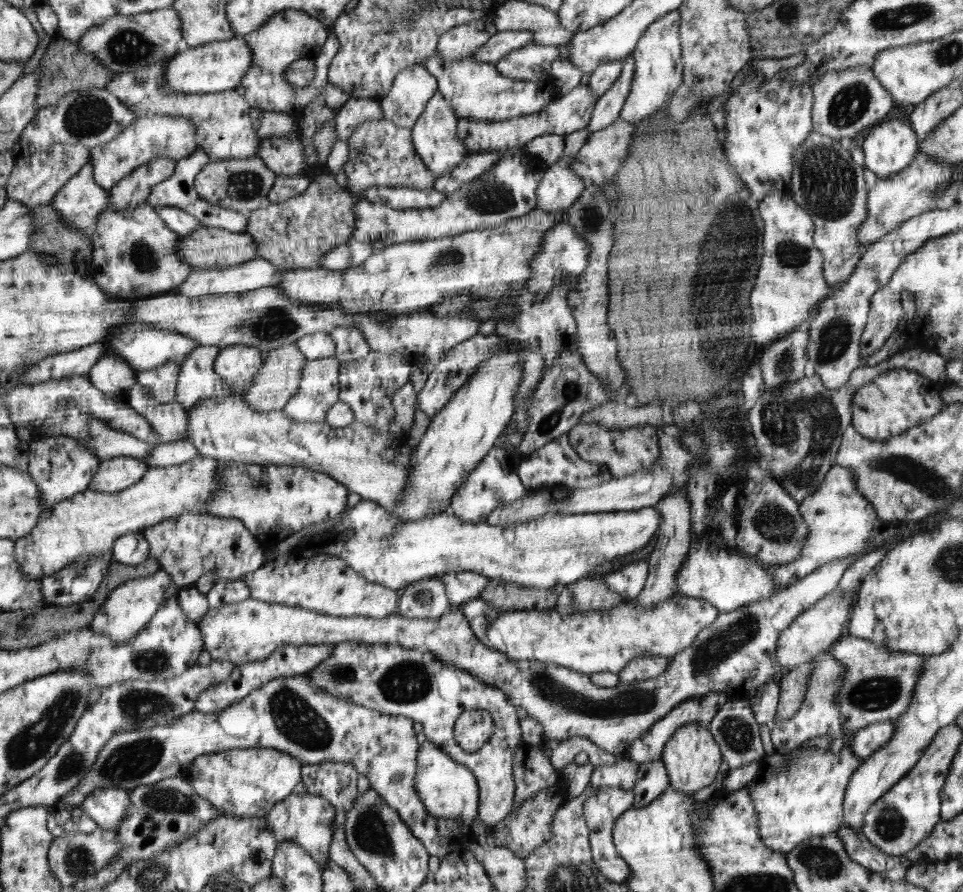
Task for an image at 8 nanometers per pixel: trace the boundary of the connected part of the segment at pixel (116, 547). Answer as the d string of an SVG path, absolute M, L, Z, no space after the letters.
M143 531L128 532L113 543L113 560L127 565L142 564L150 558L149 544Z

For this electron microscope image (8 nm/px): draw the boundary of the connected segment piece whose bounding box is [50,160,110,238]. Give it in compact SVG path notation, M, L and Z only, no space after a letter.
M91 160L58 191L50 204L69 227L90 238L97 228L99 215L110 204L108 191L93 177Z

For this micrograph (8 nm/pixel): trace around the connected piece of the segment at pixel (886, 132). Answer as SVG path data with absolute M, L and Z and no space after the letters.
M891 119L875 125L862 144L864 168L884 179L898 174L914 160L919 141L908 120Z

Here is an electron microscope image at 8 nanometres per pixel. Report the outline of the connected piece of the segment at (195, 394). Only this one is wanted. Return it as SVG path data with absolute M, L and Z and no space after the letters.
M198 346L184 359L175 402L184 406L187 412L208 399L226 397L231 391L214 371L214 361L220 350L216 346Z

